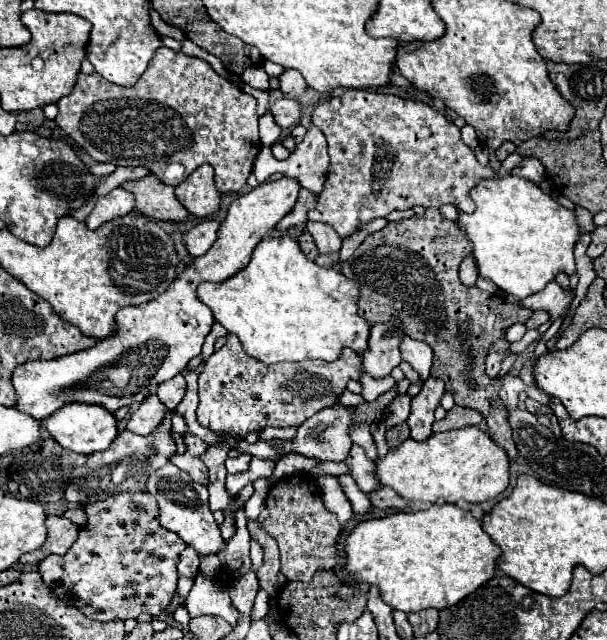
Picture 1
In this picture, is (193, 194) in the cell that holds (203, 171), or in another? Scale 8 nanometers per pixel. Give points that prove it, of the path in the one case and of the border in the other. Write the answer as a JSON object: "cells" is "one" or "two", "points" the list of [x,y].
{"cells":"one","points":[[205,180]]}

